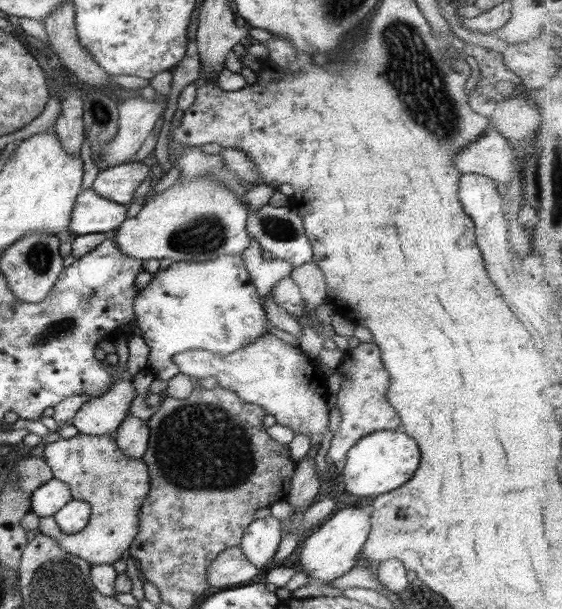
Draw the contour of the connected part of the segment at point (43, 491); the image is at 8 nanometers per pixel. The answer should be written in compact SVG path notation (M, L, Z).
M51 478L43 485L37 486L31 493L30 512L39 517L51 517L58 509L72 500L70 489L61 481Z

